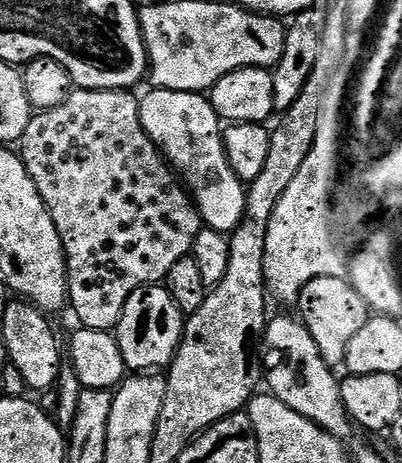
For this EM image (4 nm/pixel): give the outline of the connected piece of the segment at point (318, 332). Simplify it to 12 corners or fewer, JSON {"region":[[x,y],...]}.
{"region":[[347,278],[301,289],[300,322],[333,369],[370,318]]}

